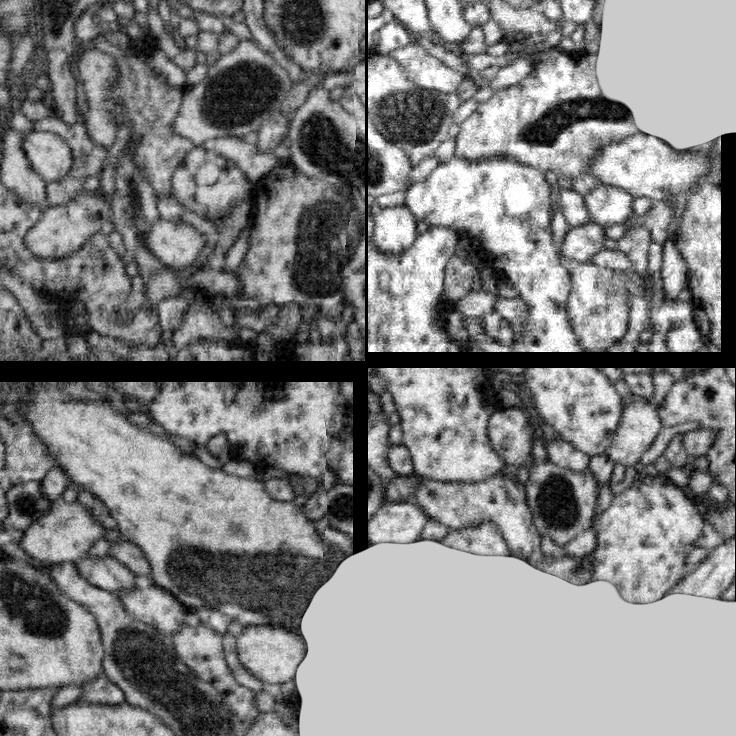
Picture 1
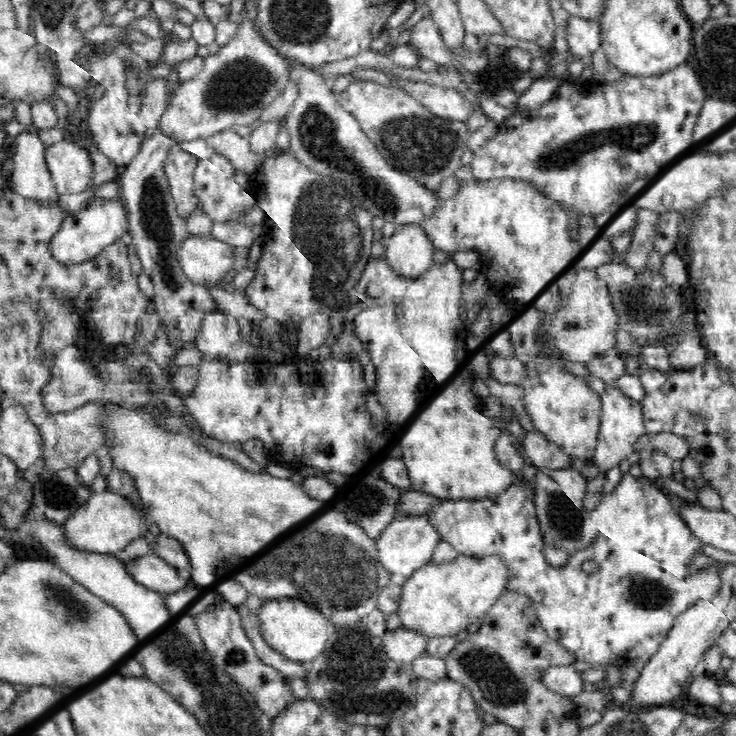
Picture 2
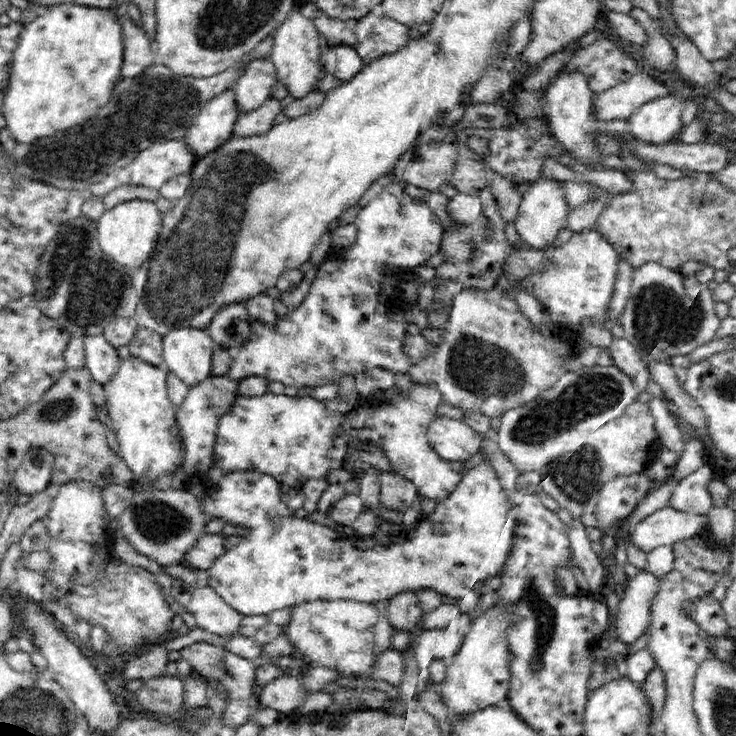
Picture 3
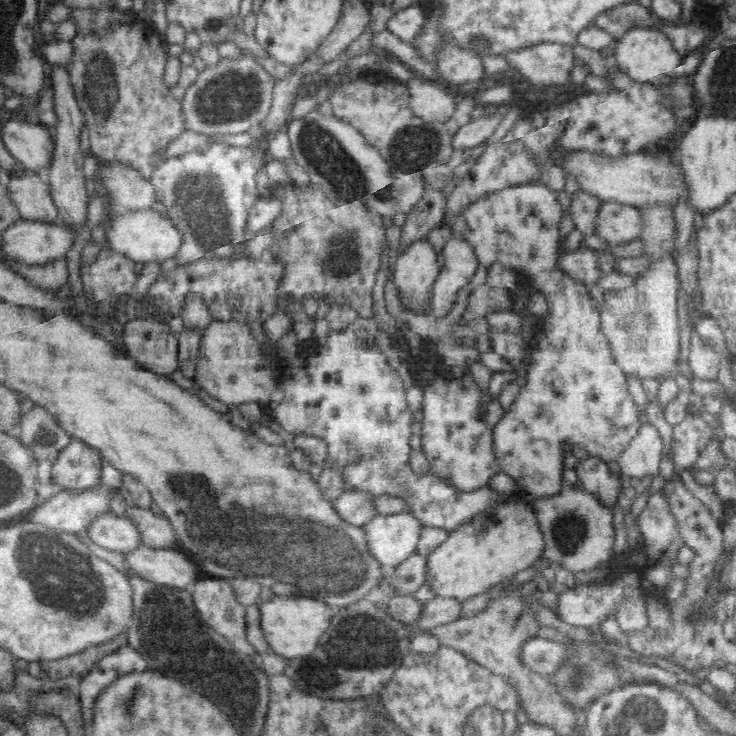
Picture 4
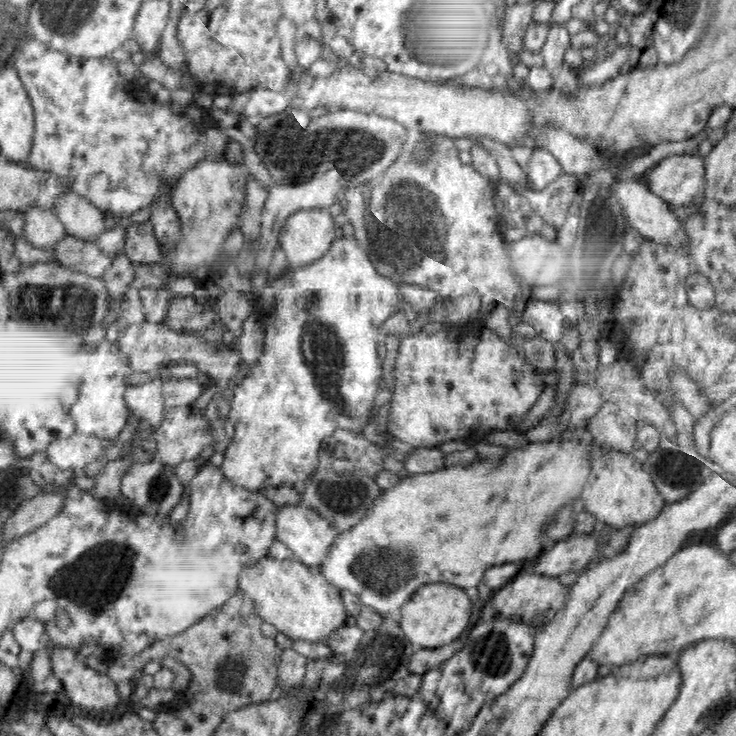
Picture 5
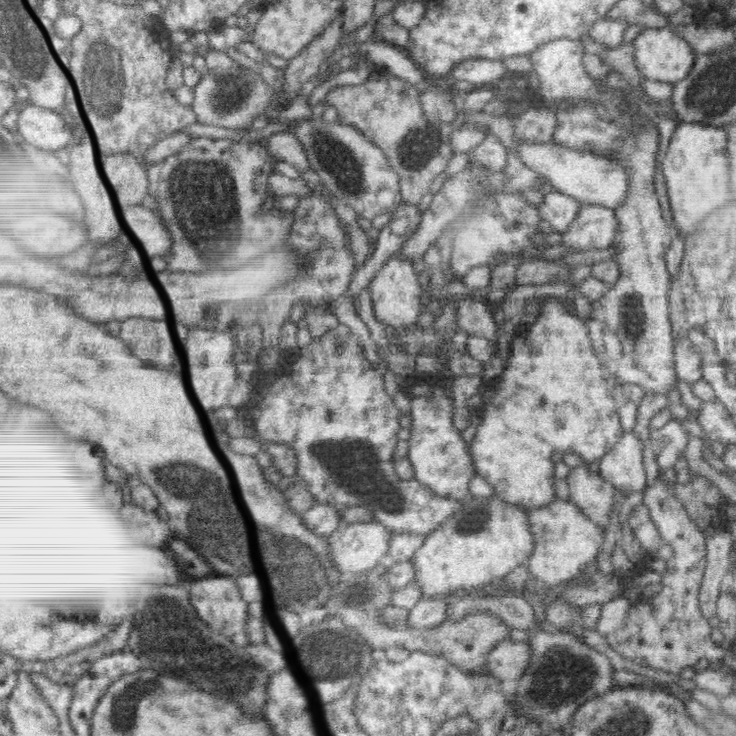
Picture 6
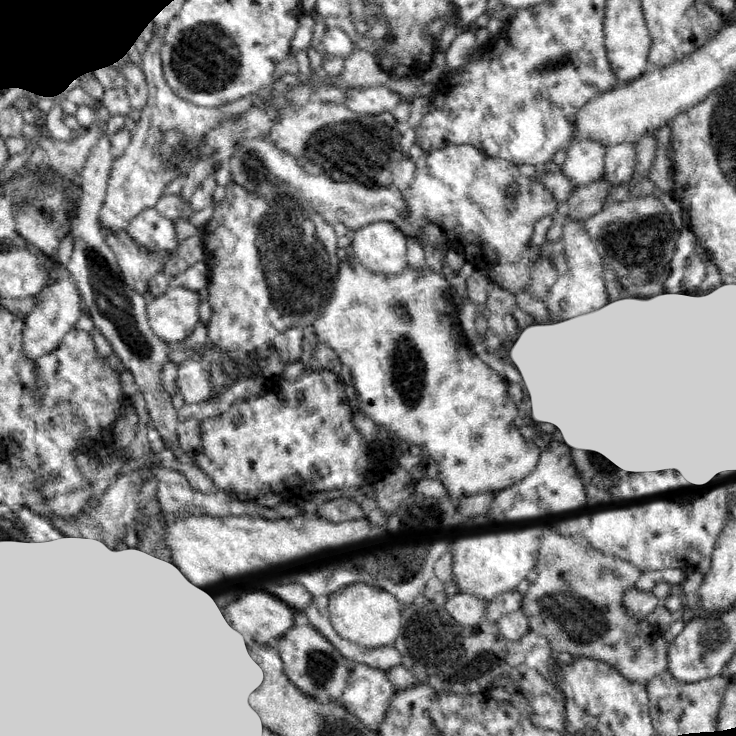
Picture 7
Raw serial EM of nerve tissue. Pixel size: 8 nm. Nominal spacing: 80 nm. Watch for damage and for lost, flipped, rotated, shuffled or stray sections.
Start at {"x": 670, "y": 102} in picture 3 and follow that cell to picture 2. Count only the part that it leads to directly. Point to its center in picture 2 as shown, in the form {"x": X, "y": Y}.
{"x": 70, "y": 167}

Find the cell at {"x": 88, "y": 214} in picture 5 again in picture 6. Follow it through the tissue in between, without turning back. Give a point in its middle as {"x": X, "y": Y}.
{"x": 596, "y": 228}

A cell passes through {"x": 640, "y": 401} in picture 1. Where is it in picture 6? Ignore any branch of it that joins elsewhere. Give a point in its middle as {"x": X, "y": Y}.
{"x": 624, "y": 467}

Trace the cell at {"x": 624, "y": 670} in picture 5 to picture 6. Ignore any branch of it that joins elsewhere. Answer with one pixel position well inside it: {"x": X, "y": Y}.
{"x": 155, "y": 731}

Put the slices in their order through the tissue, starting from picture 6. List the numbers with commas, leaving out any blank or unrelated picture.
6, 4, 3, 1, 2, 7, 5

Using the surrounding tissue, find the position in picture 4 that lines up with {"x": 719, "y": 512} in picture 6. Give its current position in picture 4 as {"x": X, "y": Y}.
{"x": 733, "y": 506}

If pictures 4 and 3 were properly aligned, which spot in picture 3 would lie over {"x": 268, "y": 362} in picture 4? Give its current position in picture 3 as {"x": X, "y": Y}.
{"x": 391, "y": 269}

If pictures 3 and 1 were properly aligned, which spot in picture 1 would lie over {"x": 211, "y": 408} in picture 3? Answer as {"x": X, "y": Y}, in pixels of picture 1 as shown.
{"x": 435, "y": 491}

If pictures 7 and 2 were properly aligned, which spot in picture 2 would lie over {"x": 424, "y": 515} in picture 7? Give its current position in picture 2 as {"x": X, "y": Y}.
{"x": 376, "y": 494}

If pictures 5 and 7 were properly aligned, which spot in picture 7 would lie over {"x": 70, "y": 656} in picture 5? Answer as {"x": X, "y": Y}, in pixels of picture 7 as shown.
{"x": 729, "y": 555}

